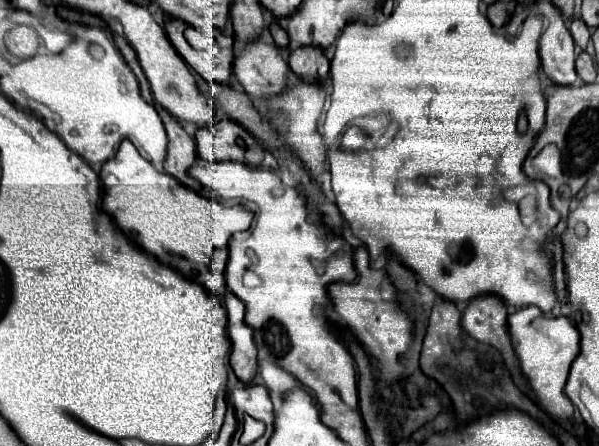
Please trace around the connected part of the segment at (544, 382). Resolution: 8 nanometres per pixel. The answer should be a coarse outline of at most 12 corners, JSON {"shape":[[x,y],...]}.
{"shape":[[537,306],[509,316],[521,370],[543,408],[573,416],[563,388],[579,330]]}

